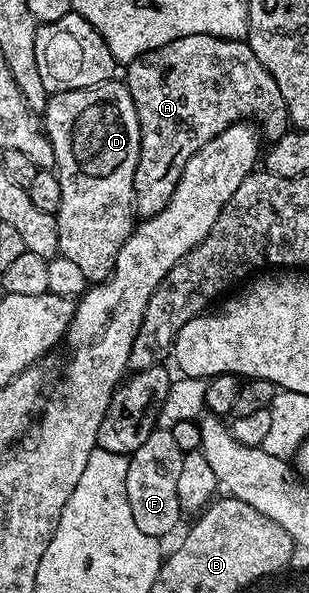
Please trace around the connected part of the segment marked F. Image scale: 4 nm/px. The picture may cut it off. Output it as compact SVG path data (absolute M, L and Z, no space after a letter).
M154 427L147 435L147 440L136 451L128 454L127 503L131 503L135 527L139 527L143 535L165 539L180 523L183 510L179 503L177 487L184 458L185 454L175 443L168 427Z

